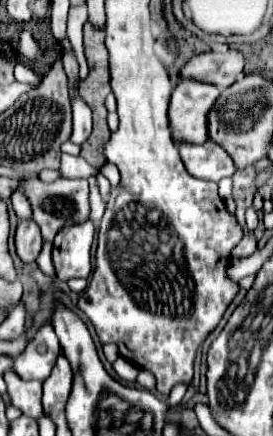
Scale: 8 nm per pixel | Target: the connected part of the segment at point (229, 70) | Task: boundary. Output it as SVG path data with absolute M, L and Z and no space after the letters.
M205 51L193 55L179 71L179 79L195 79L201 83L211 83L221 89L233 85L243 73L243 55L239 51L215 53Z

